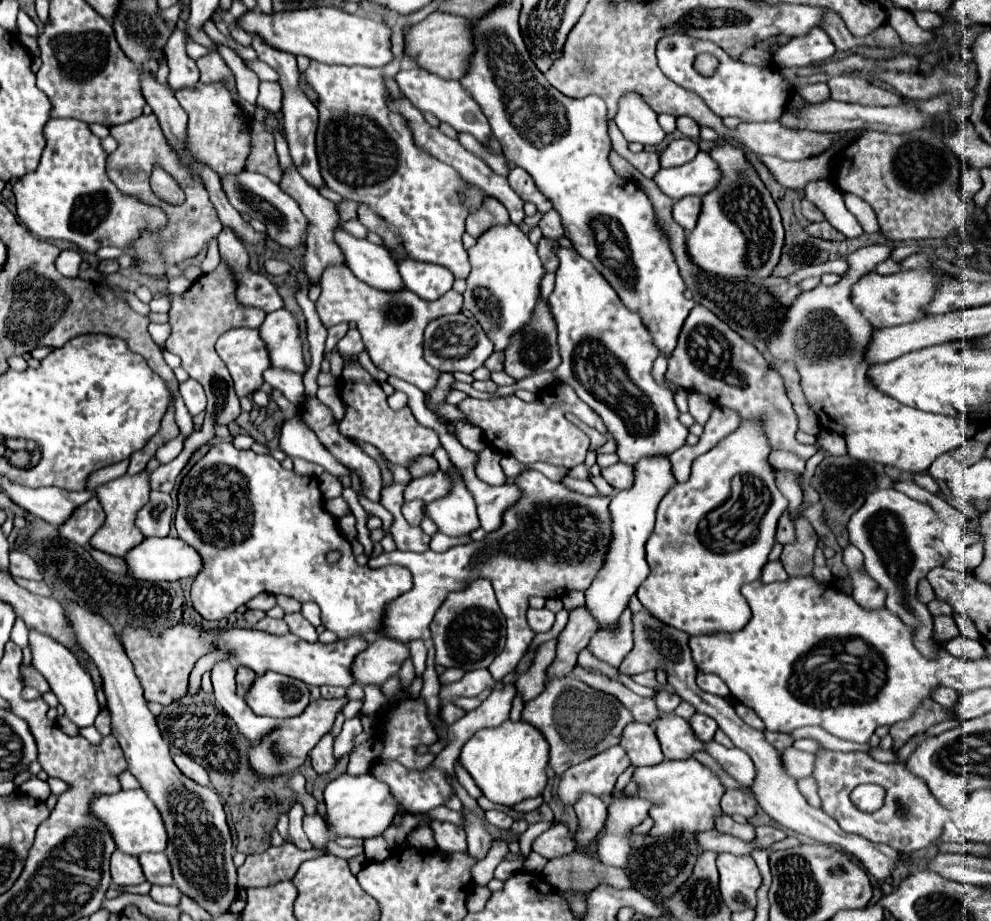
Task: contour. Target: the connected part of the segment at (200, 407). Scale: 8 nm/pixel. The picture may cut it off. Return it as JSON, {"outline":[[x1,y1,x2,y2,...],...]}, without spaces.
{"outline":[[185,380,179,384,179,390,183,394,183,400,185,400,185,406,189,410,191,416,197,416,199,412,205,410,207,406,207,398,205,398,205,392,203,392,203,386,197,382,197,380]]}

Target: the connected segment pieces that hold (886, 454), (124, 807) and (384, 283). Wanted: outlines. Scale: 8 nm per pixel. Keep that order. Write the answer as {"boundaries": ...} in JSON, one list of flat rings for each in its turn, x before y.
{"boundaries":[[[873,244,873,246,865,246,865,248,859,248,857,252,853,252,847,258,849,272,841,278,839,284,835,284,835,286,819,284,817,288,813,288,809,292,803,292,793,302,793,306,787,310,787,316,785,316,787,320,781,324,779,336,771,338,767,348,781,362,793,360,797,364,797,372,801,374,801,382,803,382,801,388,807,396,809,406,817,414,823,428,833,430,837,434,843,434,843,438,847,438,849,456,855,456,857,460,875,460,879,464,891,464,891,466,897,466,899,470,907,470,907,472,927,472,929,464,939,454,955,450,959,444,963,444,967,438,971,438,975,434,975,430,969,428,967,424,963,424,957,418,931,414,931,412,921,412,921,410,909,408,905,404,899,404,897,400,893,400,891,396,885,396,883,392,875,390,867,382,869,364,865,362,865,348,871,340,873,328,859,314,859,310,851,304,849,294,851,294,851,286,861,276,873,272,873,268,879,262,887,260,891,252,893,252,893,248,887,246,887,244]],[[141,788,121,790,111,796,99,796,99,800,91,804,91,814,103,820,103,824,111,830,117,848,125,854,139,856,143,852,163,852,167,846,167,830,163,818,159,816,159,810]],[[341,222,335,230,335,242,343,252,347,268,361,282,385,292,395,292,403,288,397,264,391,260,389,252,383,246,371,244,369,240,359,240,349,232,343,232]]]}

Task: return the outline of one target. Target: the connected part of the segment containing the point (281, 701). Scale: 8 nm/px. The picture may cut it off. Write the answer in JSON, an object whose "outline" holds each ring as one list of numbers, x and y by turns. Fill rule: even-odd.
{"outline":[[265,672,263,676,257,676,255,684,251,684,245,702,259,716,283,720,299,716,307,708,309,688,301,680,277,672]]}

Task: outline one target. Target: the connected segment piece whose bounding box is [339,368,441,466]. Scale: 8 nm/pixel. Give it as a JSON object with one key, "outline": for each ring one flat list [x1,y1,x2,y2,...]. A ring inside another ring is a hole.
{"outline":[[343,368,341,380,339,380,339,394,341,394,343,406,347,410,343,422,339,424,339,432,343,436,353,436,357,440,373,444,391,462,405,466,411,458,415,458,419,454,433,454,433,450,441,446,437,432,421,426,415,420,415,416,411,416,411,410,407,406,401,408,399,412,395,412,387,406,385,392,381,390,381,386,371,378,371,374,365,368]]}

